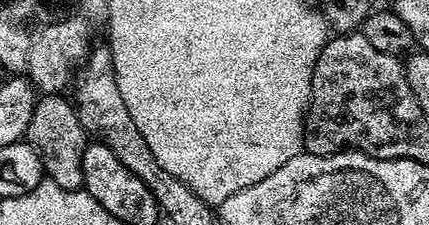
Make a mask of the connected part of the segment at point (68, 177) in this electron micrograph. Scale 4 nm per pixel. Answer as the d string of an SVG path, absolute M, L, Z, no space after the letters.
M42 94L34 105L32 120L26 129L25 141L40 156L42 169L49 181L65 190L83 189L84 148L88 145L86 129L80 124L78 111L69 97L62 94Z

